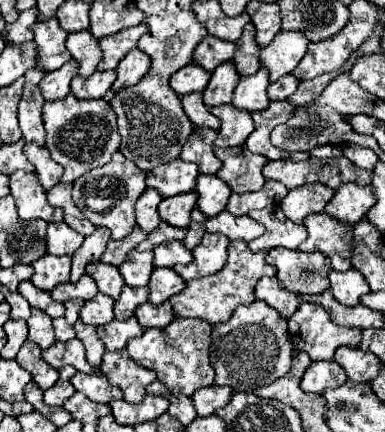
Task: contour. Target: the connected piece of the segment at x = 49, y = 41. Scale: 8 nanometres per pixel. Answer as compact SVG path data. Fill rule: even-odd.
M58 19L34 23L34 41L38 45L38 67L42 71L54 71L72 59L64 41L68 33L60 27Z

